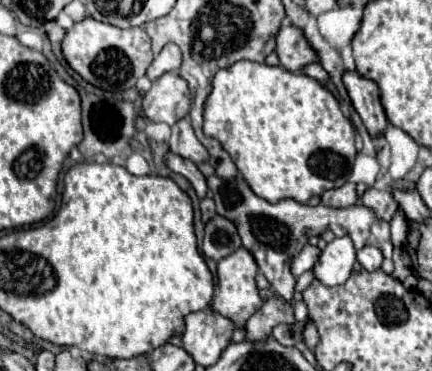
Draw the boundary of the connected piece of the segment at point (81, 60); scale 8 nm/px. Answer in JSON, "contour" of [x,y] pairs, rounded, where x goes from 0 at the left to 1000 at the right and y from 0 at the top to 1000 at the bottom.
{"contour":[[[197,49],[178,59],[164,81],[155,81],[146,108],[146,151],[160,178],[183,194],[201,221],[238,243],[294,243],[317,226],[336,189],[354,167],[350,102],[336,75],[266,75],[257,65],[225,59],[215,49]]]}

